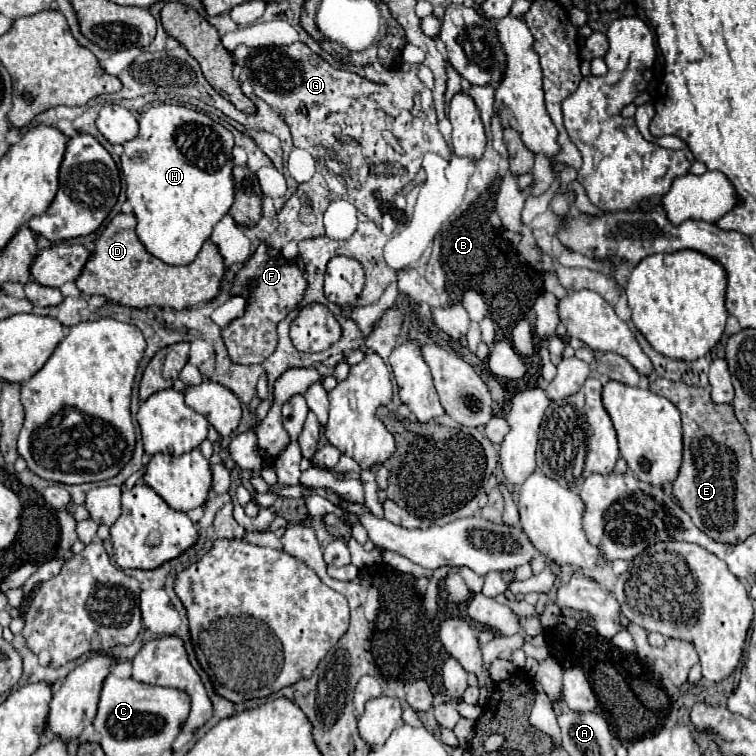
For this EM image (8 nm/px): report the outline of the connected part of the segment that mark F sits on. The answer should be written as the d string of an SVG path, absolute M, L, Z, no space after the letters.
M260 243L250 261L236 273L230 287L230 295L240 295L248 301L244 315L222 329L222 339L230 361L242 365L264 363L278 345L278 323L300 305L304 291L306 271L302 271L302 263L298 263L298 259L284 259L282 255L276 255L266 243Z

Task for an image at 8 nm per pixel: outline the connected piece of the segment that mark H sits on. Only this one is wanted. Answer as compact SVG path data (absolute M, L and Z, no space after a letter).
M156 105L140 115L140 131L136 139L124 143L122 173L126 181L126 197L136 215L136 235L148 253L170 265L186 265L194 261L202 243L210 237L214 225L228 213L234 201L232 179L232 147L234 137L208 115L184 105Z

